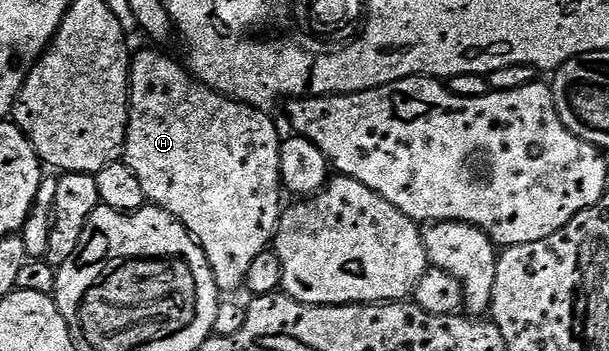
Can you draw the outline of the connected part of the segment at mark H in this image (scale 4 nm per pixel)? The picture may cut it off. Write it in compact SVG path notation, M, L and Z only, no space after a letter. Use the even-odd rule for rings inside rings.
M152 50L156 51L140 51L137 53L137 55L135 52L135 54L133 54L130 59L130 86L128 89L128 132L126 133L126 141L124 142L124 154L122 156L122 161L130 169L134 169L134 177L138 177L138 182L142 185L142 193L146 193L148 203L151 204L151 206L160 207L166 213L173 215L176 220L188 230L193 239L195 239L196 242L199 243L200 248L202 248L206 253L208 264L210 265L210 269L214 273L214 281L216 282L217 287L220 288L221 292L228 293L228 291L236 291L240 286L243 285L244 282L247 281L248 274L251 273L252 266L254 266L256 263L256 258L258 258L259 255L267 249L267 247L269 250L270 244L276 238L276 227L280 223L280 216L282 214L282 202L280 203L280 195L282 196L282 184L280 181L280 144L282 142L282 134L280 135L279 129L276 128L275 121L272 120L270 116L268 116L271 114L269 114L267 110L258 107L249 107L237 100L229 99L227 95L221 95L219 91L214 91L211 87L204 86L204 84L201 83L199 79L189 74L183 62L175 63L175 61L172 60L170 56L163 55L163 53L160 52L163 50Z

